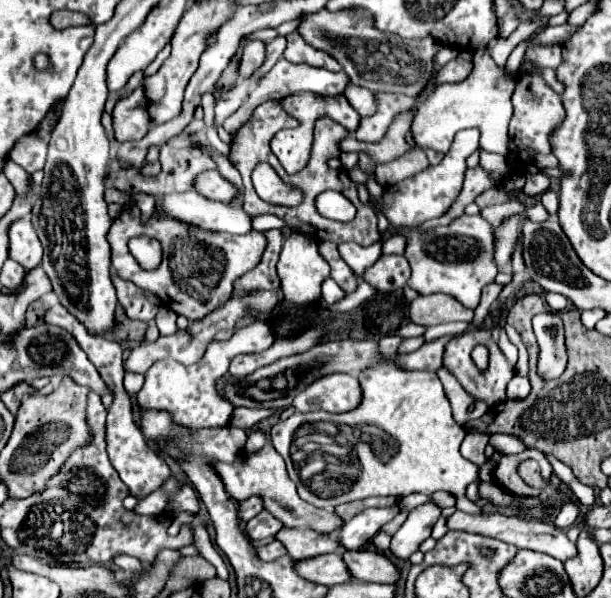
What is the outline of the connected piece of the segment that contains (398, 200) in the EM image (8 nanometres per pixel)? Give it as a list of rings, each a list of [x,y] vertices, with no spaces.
[[[477,128],[461,130],[455,136],[455,142],[453,142],[451,150],[445,154],[445,158],[437,166],[429,166],[415,176],[409,176],[401,182],[385,186],[381,198],[369,200],[369,206],[377,208],[389,220],[389,224],[395,230],[415,228],[415,226],[431,220],[431,218],[439,218],[439,216],[447,214],[451,204],[455,202],[455,198],[459,196],[459,192],[463,188],[463,176],[465,176],[465,170],[467,170],[465,160],[477,148],[479,148],[479,130]]]

